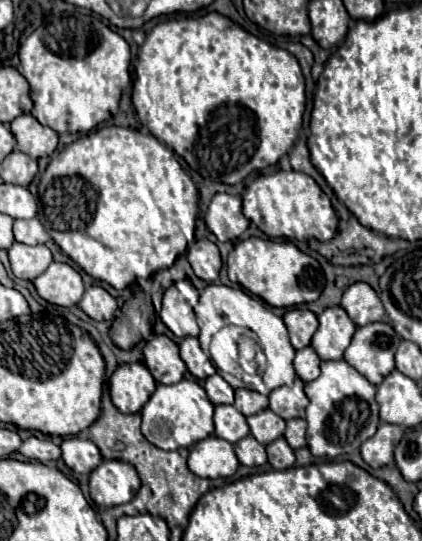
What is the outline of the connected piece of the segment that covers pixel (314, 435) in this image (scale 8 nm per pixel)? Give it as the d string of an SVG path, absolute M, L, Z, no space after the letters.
M326 360L320 364L320 370L322 374L316 380L306 382L306 396L310 398L310 406L306 408L308 448L314 456L328 458L356 452L366 438L374 436L374 430L380 424L378 404L374 398L376 386L346 364L346 360Z

